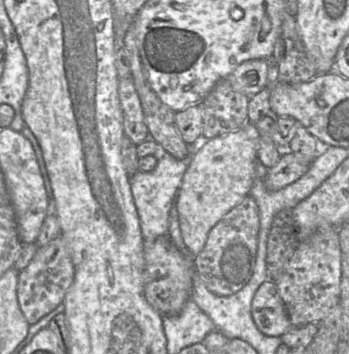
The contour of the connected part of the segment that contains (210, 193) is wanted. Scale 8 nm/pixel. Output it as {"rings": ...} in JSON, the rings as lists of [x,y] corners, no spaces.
{"rings":[[[240,127],[221,136],[208,139],[191,155],[176,197],[176,208],[182,239],[192,256],[199,254],[210,230],[232,208],[250,193],[255,175],[258,139]]]}

